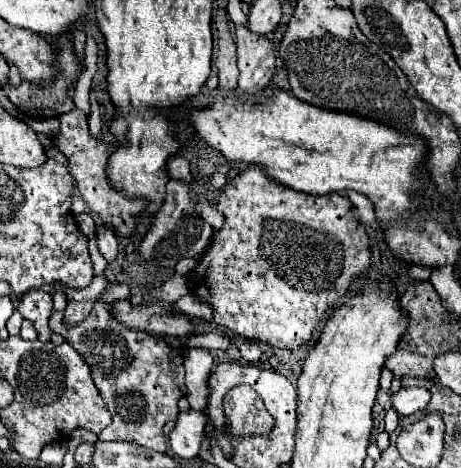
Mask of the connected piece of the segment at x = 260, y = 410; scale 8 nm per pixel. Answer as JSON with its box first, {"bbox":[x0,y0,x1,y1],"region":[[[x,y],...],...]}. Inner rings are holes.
{"bbox":[224,386,274,438],"region":[[[250,386],[232,388],[224,396],[224,412],[226,420],[230,422],[230,432],[234,432],[236,438],[250,434],[266,436],[274,426],[262,398]]]}

